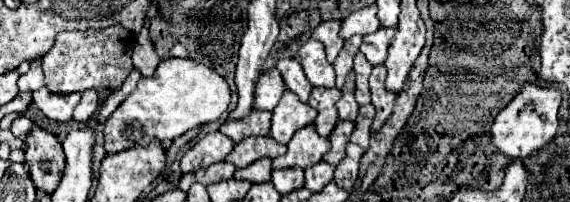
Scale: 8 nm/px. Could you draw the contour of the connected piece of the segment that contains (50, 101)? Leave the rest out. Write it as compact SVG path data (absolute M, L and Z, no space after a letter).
M46 86L34 92L34 104L52 120L68 122L72 120L74 106L80 102L80 92L70 94L54 94Z

